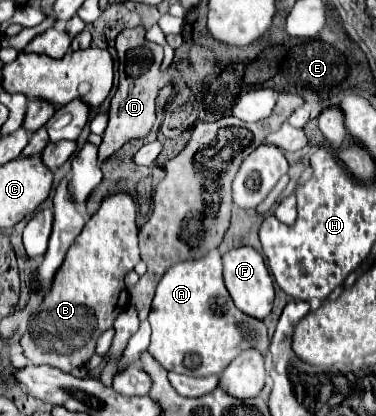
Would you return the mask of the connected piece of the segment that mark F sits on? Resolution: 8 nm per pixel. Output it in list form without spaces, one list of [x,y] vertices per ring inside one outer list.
[[[243,245],[223,253],[221,259],[223,259],[223,283],[231,299],[235,301],[235,305],[251,317],[265,319],[271,313],[271,303],[275,301],[275,287],[273,287],[273,279],[267,271],[263,255],[257,249]]]

